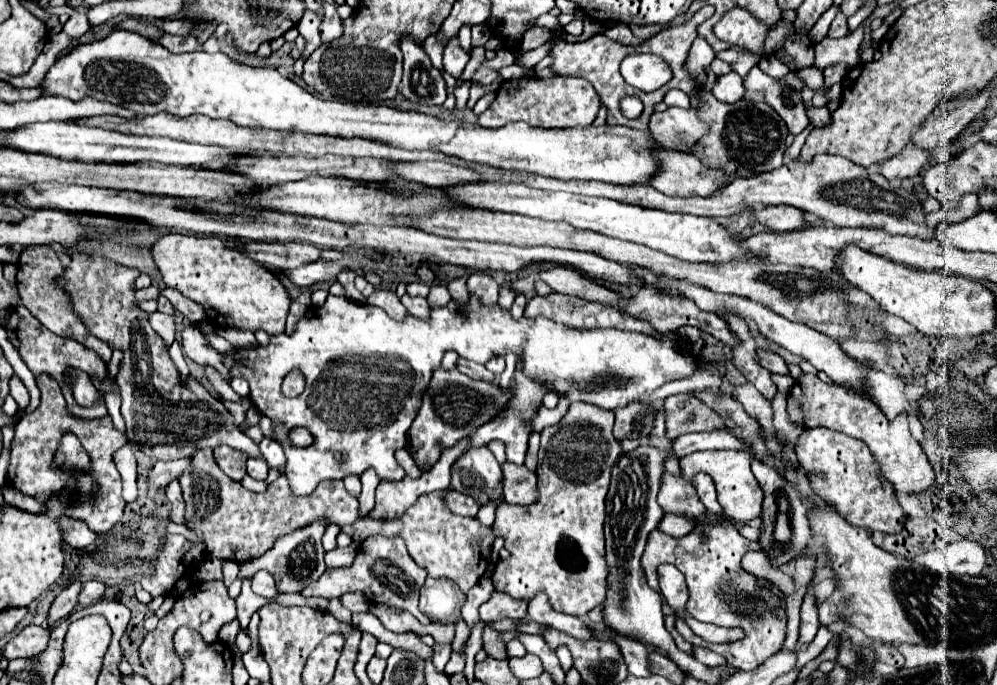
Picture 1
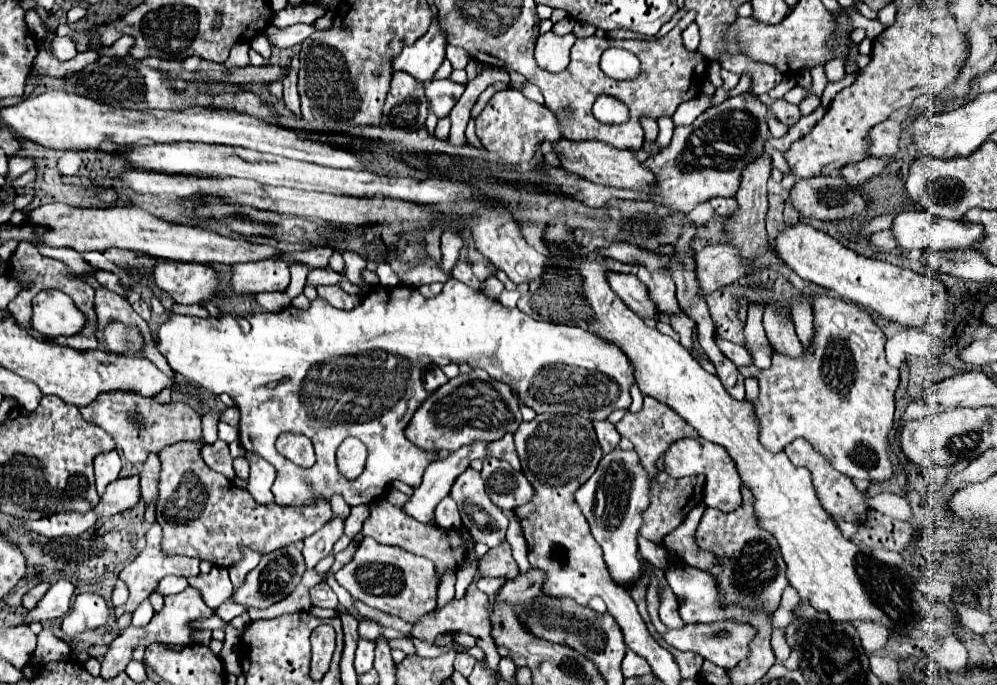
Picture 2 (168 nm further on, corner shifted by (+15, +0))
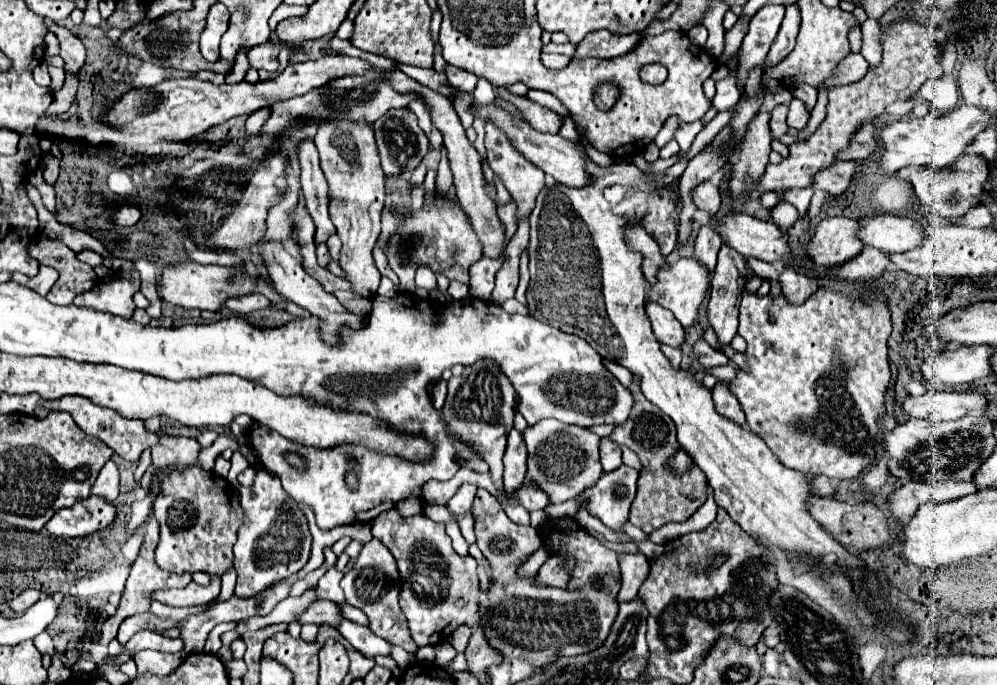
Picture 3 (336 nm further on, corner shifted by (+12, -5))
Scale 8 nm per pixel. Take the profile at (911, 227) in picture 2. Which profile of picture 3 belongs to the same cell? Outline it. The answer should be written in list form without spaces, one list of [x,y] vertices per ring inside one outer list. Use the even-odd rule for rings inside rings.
[[[883,213],[861,217],[857,223],[857,239],[879,251],[909,251],[919,247],[919,239],[923,239],[923,227],[907,217]]]

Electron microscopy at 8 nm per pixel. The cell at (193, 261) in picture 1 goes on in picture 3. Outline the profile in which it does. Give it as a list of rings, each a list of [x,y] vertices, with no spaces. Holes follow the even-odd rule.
[[[83,249],[83,251],[75,253],[75,255],[77,255],[77,259],[81,259],[83,263],[87,263],[87,265],[91,265],[91,267],[97,267],[97,265],[103,263],[101,255],[97,255],[95,251],[89,251],[89,249]]]

